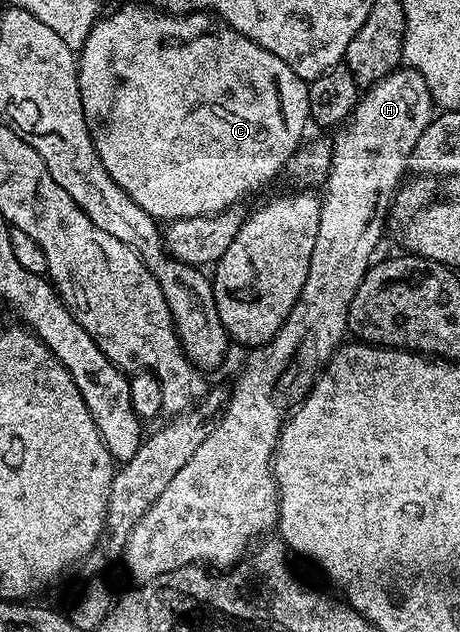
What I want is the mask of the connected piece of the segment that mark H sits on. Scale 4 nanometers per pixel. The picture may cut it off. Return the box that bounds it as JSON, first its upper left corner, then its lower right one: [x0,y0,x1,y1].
[123,67,435,583]

